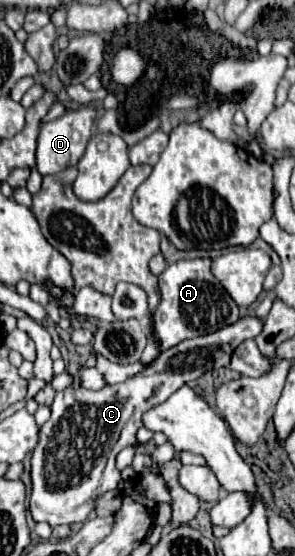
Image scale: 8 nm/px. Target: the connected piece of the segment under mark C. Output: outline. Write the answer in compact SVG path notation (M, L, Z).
M250 315L240 319L234 325L228 325L224 329L218 329L210 335L196 337L182 341L158 355L150 365L146 365L138 375L132 379L118 383L118 385L106 385L100 391L84 389L84 387L66 387L64 391L58 391L52 403L52 417L40 427L40 439L36 449L32 451L30 461L30 479L32 479L32 493L30 493L30 513L34 521L46 521L52 527L60 523L82 523L94 509L94 499L106 491L114 491L118 483L122 481L120 471L114 467L114 459L120 449L130 447L136 443L136 431L142 427L142 415L144 411L150 411L152 407L164 403L174 391L178 391L188 381L198 379L202 373L210 371L214 363L220 367L228 367L230 355L234 347L238 347L246 339L254 339L258 331L262 329L262 319Z

